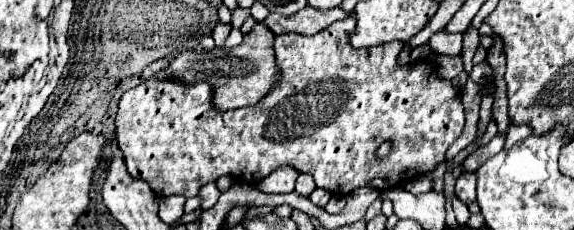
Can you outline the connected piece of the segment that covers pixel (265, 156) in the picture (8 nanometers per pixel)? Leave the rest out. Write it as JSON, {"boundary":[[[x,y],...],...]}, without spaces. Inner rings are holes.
{"boundary":[[[349,16],[343,22],[333,22],[329,28],[317,32],[315,36],[297,36],[297,34],[281,34],[275,36],[275,54],[277,54],[277,64],[281,68],[281,80],[279,86],[269,92],[269,96],[265,96],[263,100],[259,100],[255,106],[247,106],[247,108],[239,108],[239,110],[227,110],[227,112],[219,112],[217,108],[213,108],[213,88],[207,82],[197,82],[197,84],[187,84],[181,82],[177,78],[167,78],[167,76],[153,76],[145,82],[141,82],[139,86],[127,90],[121,96],[119,102],[119,112],[115,118],[115,134],[117,134],[117,144],[125,156],[125,164],[127,164],[127,172],[133,178],[139,180],[147,180],[149,186],[153,188],[153,192],[157,192],[157,196],[185,196],[185,198],[193,198],[199,194],[199,190],[207,184],[207,182],[215,182],[219,176],[233,176],[239,182],[249,182],[255,184],[259,180],[263,180],[265,176],[269,176],[273,170],[277,170],[283,164],[289,164],[293,168],[297,168],[299,172],[307,172],[315,178],[315,184],[319,188],[327,188],[333,194],[349,194],[359,186],[371,186],[377,190],[387,190],[393,188],[397,184],[403,184],[413,176],[419,176],[433,170],[437,164],[445,162],[445,152],[447,148],[461,136],[461,130],[465,126],[465,112],[463,112],[463,104],[461,104],[461,94],[459,90],[455,90],[451,86],[451,82],[441,80],[431,66],[429,60],[421,60],[421,62],[413,62],[407,66],[399,66],[397,64],[397,56],[399,56],[399,44],[379,44],[373,48],[353,48],[349,38],[356,27],[356,19]],[[391,138],[395,142],[393,152],[389,154],[389,158],[377,158],[377,146]]]}

